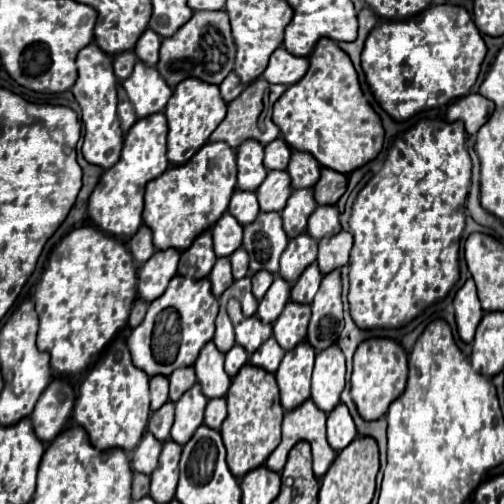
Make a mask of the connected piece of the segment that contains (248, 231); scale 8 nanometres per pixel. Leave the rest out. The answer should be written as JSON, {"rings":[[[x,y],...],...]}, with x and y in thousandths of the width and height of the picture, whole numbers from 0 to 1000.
{"rings":[[[516,421],[500,444],[484,448],[480,488],[496,504],[496,540],[532,536],[552,544],[552,516],[571,484],[552,421]]]}

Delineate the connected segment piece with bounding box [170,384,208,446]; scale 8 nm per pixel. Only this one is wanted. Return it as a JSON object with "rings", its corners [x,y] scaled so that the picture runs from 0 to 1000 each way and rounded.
{"rings":[[[393,762],[361,782],[361,790],[349,798],[349,833],[337,855],[337,869],[345,877],[365,885],[381,869],[381,861],[405,833],[409,798],[413,790],[401,782]]]}

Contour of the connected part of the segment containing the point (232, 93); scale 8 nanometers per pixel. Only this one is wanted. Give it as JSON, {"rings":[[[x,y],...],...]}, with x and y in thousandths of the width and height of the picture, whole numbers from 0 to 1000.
{"rings":[[[456,143],[456,147],[444,155],[444,163],[437,167],[437,187],[440,187],[440,194],[444,194],[448,202],[460,202],[484,175],[488,175],[488,171],[476,163],[476,155],[468,155],[468,147]]]}

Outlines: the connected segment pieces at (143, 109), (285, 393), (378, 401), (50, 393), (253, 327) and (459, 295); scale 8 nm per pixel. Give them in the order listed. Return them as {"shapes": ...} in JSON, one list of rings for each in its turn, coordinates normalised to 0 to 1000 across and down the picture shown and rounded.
{"shapes":[[[[278,119],[270,123],[266,143],[258,147],[258,155],[246,159],[242,171],[246,171],[254,198],[262,202],[274,234],[321,222],[341,190],[337,171],[325,163],[325,155],[313,147],[313,139],[302,131],[290,131]]],[[[595,679],[587,690],[567,698],[548,734],[548,758],[563,813],[583,813],[615,790],[615,742],[623,726],[623,694],[611,679]]],[[[730,671],[722,675],[702,702],[702,738],[698,738],[698,794],[722,833],[750,833],[770,817],[774,798],[782,798],[806,770],[810,750],[810,714],[794,683],[774,671]]],[[[103,754],[71,798],[60,833],[71,865],[87,877],[103,877],[135,837],[147,806],[147,774],[131,754]]],[[[460,595],[452,599],[452,623],[464,643],[468,679],[492,694],[492,702],[508,698],[520,679],[528,679],[540,667],[540,643],[524,643],[512,627],[480,627],[476,599]]],[[[925,556],[925,563],[905,579],[899,607],[909,667],[917,671],[917,679],[937,679],[944,647],[952,643],[952,635],[960,627],[940,556]]]]}

